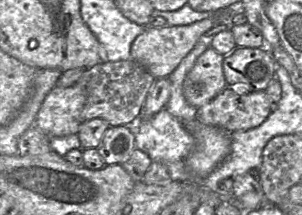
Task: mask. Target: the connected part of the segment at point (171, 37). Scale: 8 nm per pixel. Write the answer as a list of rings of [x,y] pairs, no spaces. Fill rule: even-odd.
[[[224,17],[204,19],[190,25],[146,28],[131,45],[131,59],[142,65],[156,80],[167,78],[201,37],[220,24]]]

